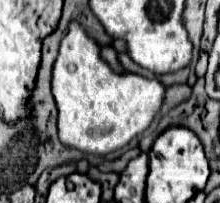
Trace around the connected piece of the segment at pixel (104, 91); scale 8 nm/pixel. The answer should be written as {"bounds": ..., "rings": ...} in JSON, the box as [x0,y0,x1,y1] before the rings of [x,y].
{"bounds":[51,22,165,156],"rings":[[[71,22],[53,64],[51,92],[59,110],[59,140],[81,152],[105,156],[127,146],[151,124],[163,102],[165,88],[159,80],[149,80],[131,72],[115,74],[101,58],[99,50],[99,44],[87,30]]]}

